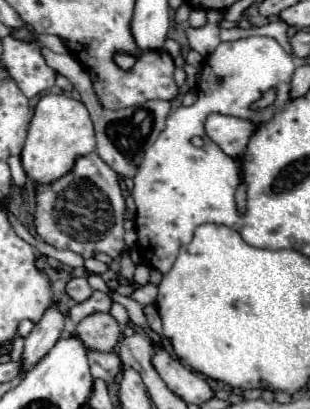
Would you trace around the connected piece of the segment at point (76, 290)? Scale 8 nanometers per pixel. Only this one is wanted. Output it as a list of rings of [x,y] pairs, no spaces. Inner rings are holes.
[[[79,277],[79,279],[71,279],[71,281],[67,283],[65,291],[67,291],[67,295],[69,295],[73,301],[77,301],[77,303],[89,299],[91,293],[93,293],[93,289],[91,289],[89,283],[87,283],[87,279],[83,279],[83,277]]]

